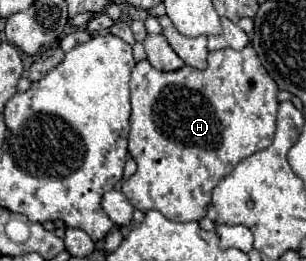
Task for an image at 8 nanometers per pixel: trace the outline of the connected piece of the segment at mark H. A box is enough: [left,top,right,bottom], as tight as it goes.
[122,45,278,221]

